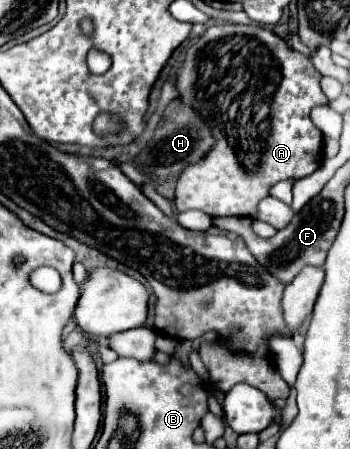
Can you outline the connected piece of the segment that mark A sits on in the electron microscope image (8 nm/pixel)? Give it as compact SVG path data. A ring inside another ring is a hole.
M215 24L215 26L207 28L205 34L201 36L201 40L191 44L185 50L185 58L183 58L183 62L179 64L179 70L177 70L175 88L179 92L179 100L185 106L193 108L207 122L215 142L213 142L213 150L209 154L205 154L205 158L201 158L201 162L195 162L193 166L187 166L181 172L181 178L177 180L177 186L175 186L175 208L177 208L177 212L201 210L201 212L205 212L205 214L209 214L213 218L215 216L253 216L257 202L269 194L269 188L273 184L277 184L281 180L299 180L299 178L305 178L305 176L313 174L317 170L317 166L321 164L321 158L323 158L321 156L323 134L311 122L309 112L317 104L327 104L327 96L323 94L323 90L319 86L319 80L321 80L321 74L317 74L317 70L313 68L311 58L303 56L297 50L291 50L283 38L279 38L275 32L271 32L271 30L263 28L263 26L257 26L257 24Z

